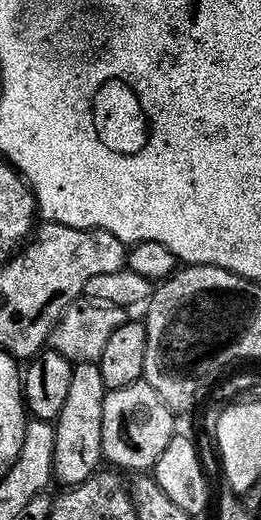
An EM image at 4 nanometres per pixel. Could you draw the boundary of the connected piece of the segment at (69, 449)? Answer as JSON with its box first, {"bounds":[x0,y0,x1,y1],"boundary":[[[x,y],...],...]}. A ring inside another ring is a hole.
{"bounds":[53,363,107,488],"boundary":[[[75,363],[71,373],[71,386],[59,417],[55,420],[55,453],[53,454],[53,479],[61,482],[62,488],[74,487],[97,474],[103,463],[101,434],[103,433],[103,399],[107,388],[103,385],[103,373],[99,373],[96,363]]]}

